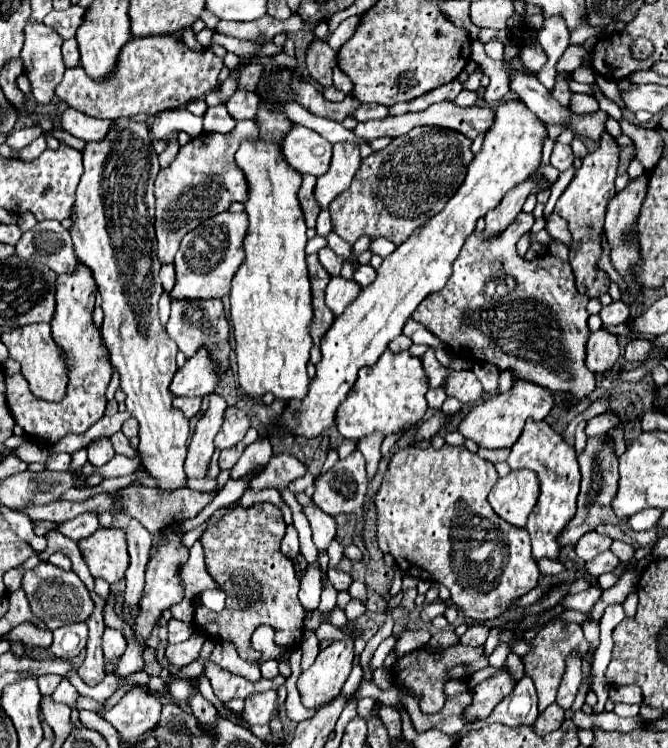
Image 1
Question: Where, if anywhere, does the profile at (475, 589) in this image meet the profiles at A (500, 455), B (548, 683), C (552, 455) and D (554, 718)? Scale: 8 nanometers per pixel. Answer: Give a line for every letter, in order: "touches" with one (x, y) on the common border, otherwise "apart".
A: touches (484, 458)
B: apart
C: touches (530, 544)
D: apart

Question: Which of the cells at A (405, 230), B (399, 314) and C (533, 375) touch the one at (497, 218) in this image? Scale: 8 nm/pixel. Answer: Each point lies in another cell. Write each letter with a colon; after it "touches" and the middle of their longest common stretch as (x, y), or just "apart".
A: apart
B: touches (504, 196)
C: touches (503, 232)

